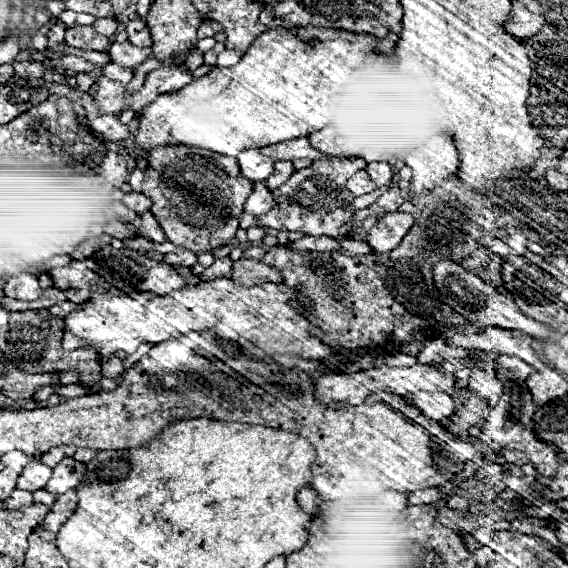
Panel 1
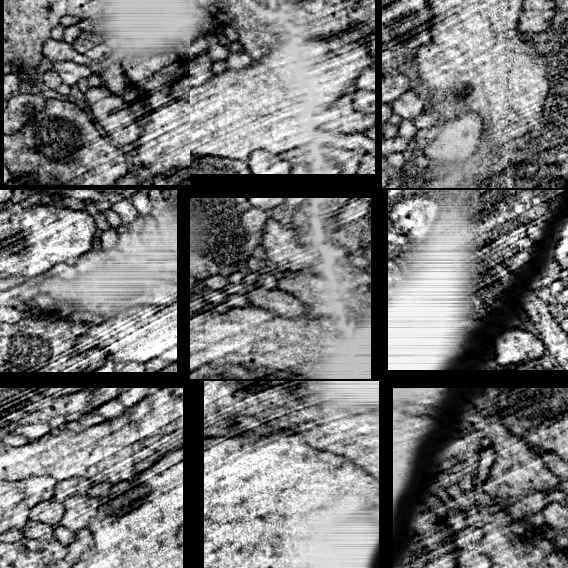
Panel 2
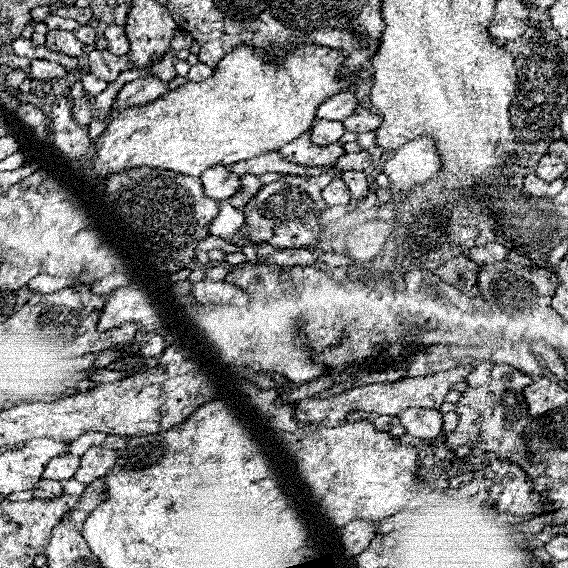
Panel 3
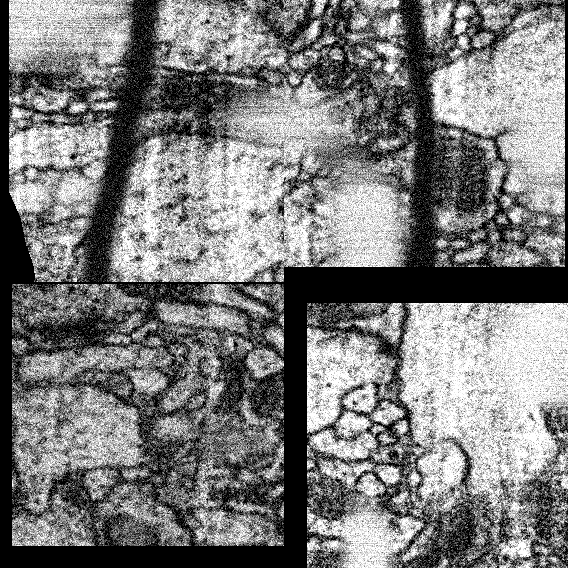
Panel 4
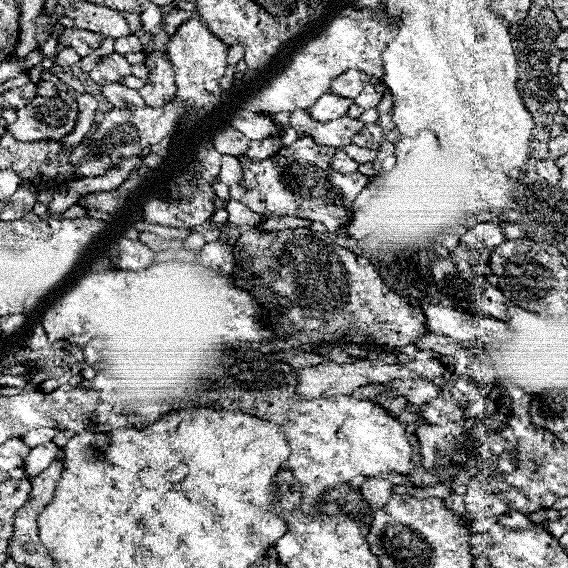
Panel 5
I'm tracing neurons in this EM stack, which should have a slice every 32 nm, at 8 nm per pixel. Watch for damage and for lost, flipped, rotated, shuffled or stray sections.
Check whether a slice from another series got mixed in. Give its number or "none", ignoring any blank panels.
none

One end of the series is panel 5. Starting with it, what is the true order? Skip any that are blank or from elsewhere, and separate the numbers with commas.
5, 4, 1, 3, 2

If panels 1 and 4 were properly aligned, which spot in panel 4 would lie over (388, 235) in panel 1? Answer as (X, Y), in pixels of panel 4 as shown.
(399, 537)

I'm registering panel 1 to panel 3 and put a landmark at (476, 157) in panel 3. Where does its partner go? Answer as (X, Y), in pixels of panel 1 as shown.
(496, 150)

